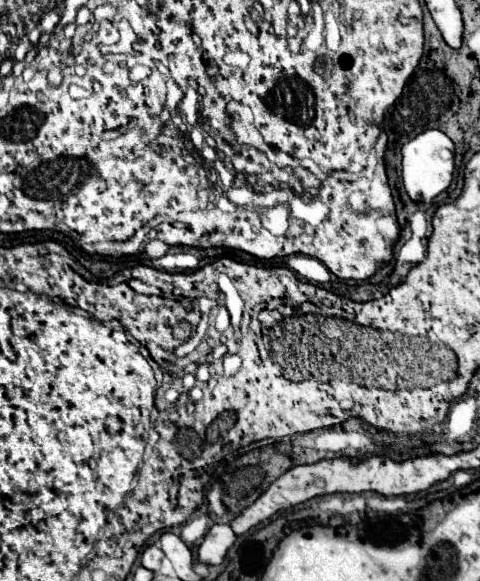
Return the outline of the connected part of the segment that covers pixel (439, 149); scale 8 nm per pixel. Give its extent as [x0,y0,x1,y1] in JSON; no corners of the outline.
[403,130,453,202]

